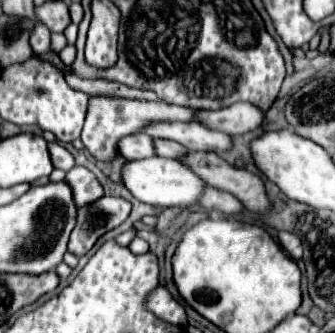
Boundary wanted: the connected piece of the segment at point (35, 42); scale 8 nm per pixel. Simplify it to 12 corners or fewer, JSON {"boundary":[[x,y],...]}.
{"boundary":[[34,25],[30,45],[36,55],[50,51],[50,29]]}

